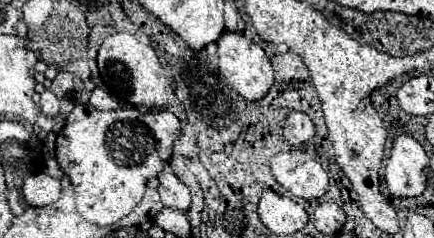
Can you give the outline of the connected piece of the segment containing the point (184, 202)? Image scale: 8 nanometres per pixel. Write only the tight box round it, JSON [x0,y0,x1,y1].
[157,168,191,212]

